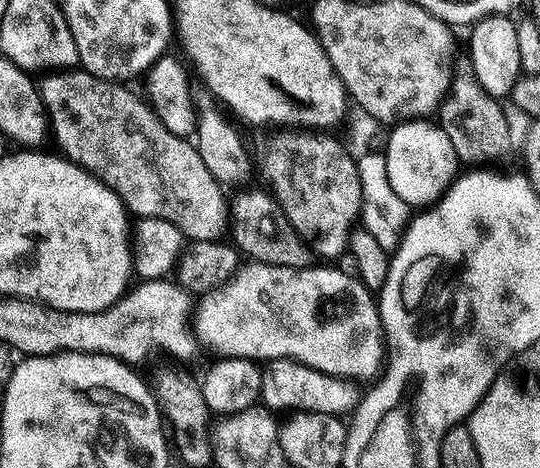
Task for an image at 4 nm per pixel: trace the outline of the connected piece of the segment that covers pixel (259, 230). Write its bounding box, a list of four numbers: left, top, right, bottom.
[230,189,314,269]

